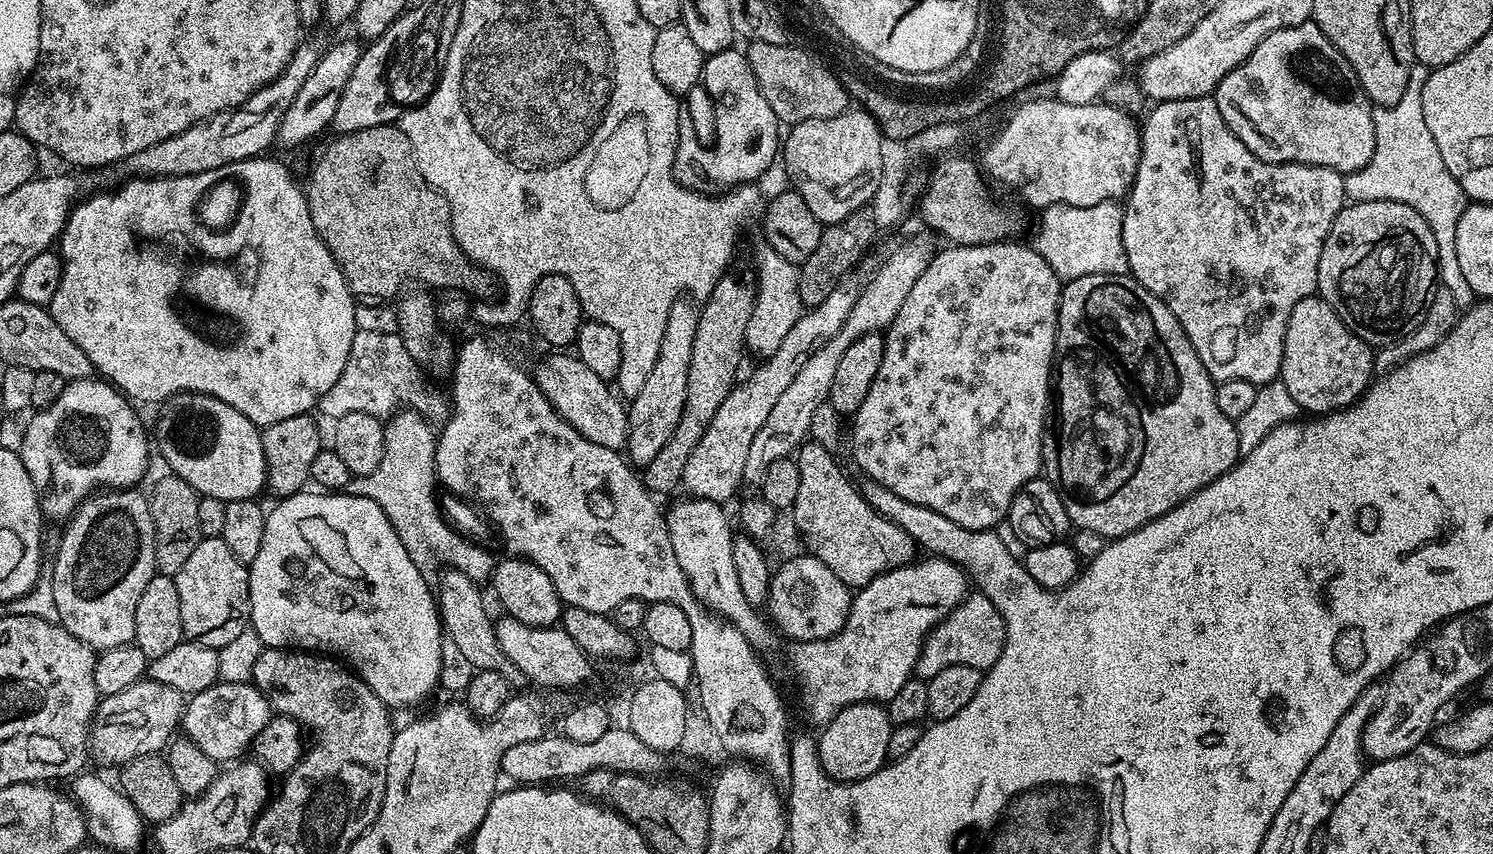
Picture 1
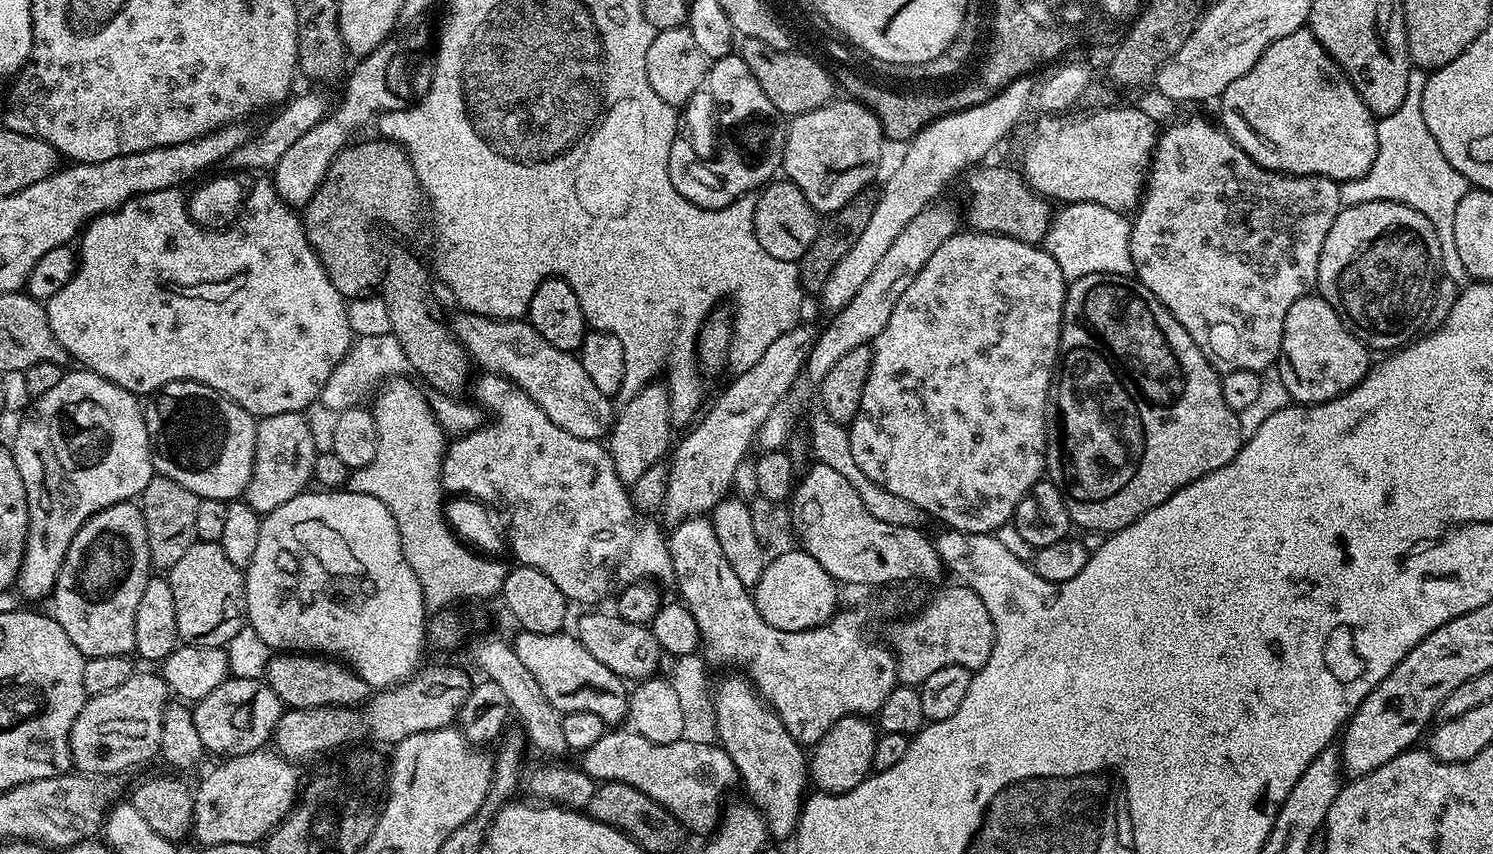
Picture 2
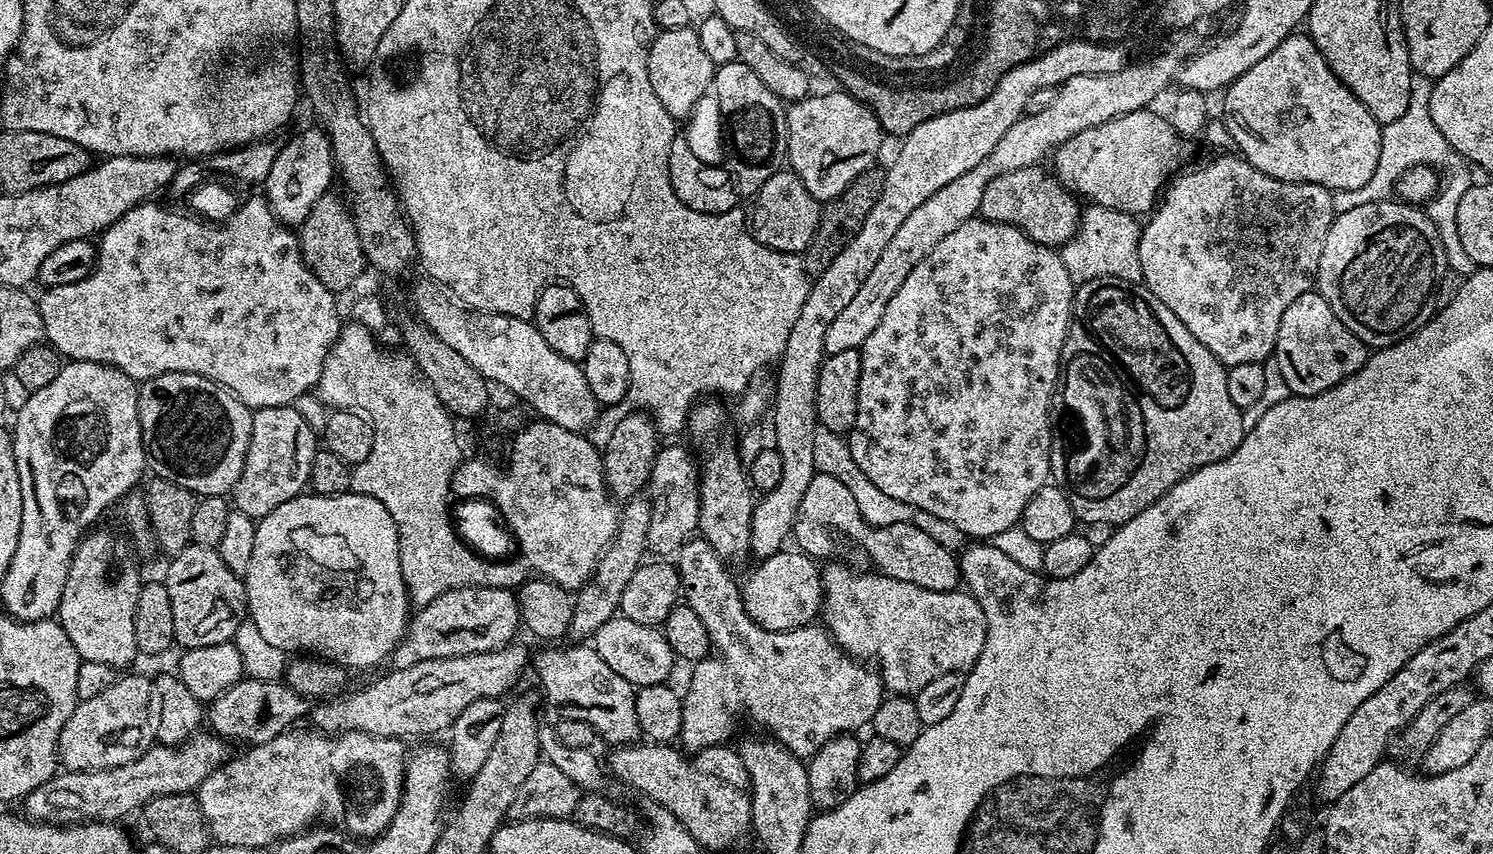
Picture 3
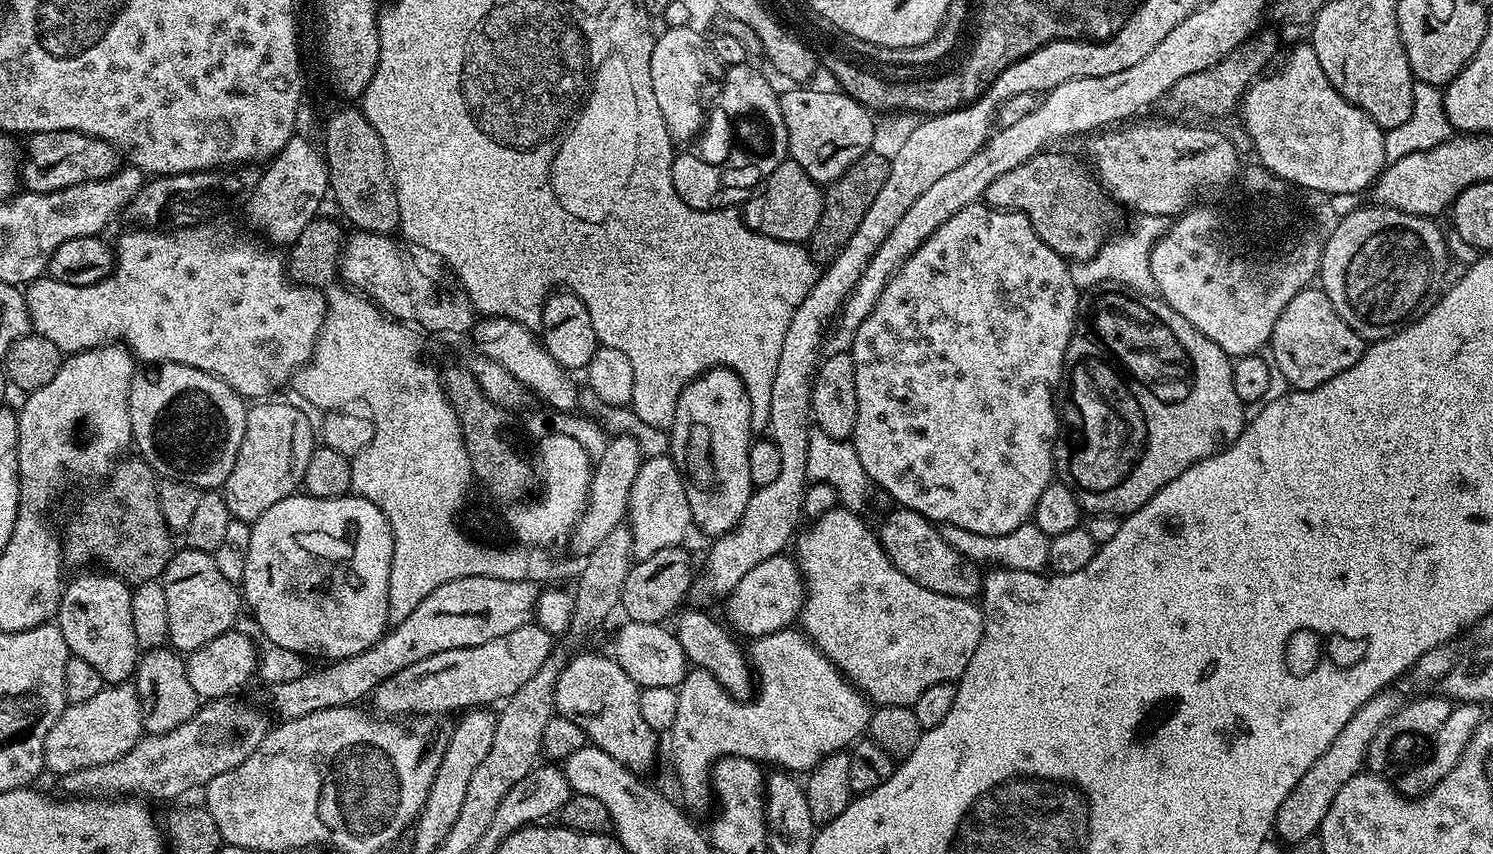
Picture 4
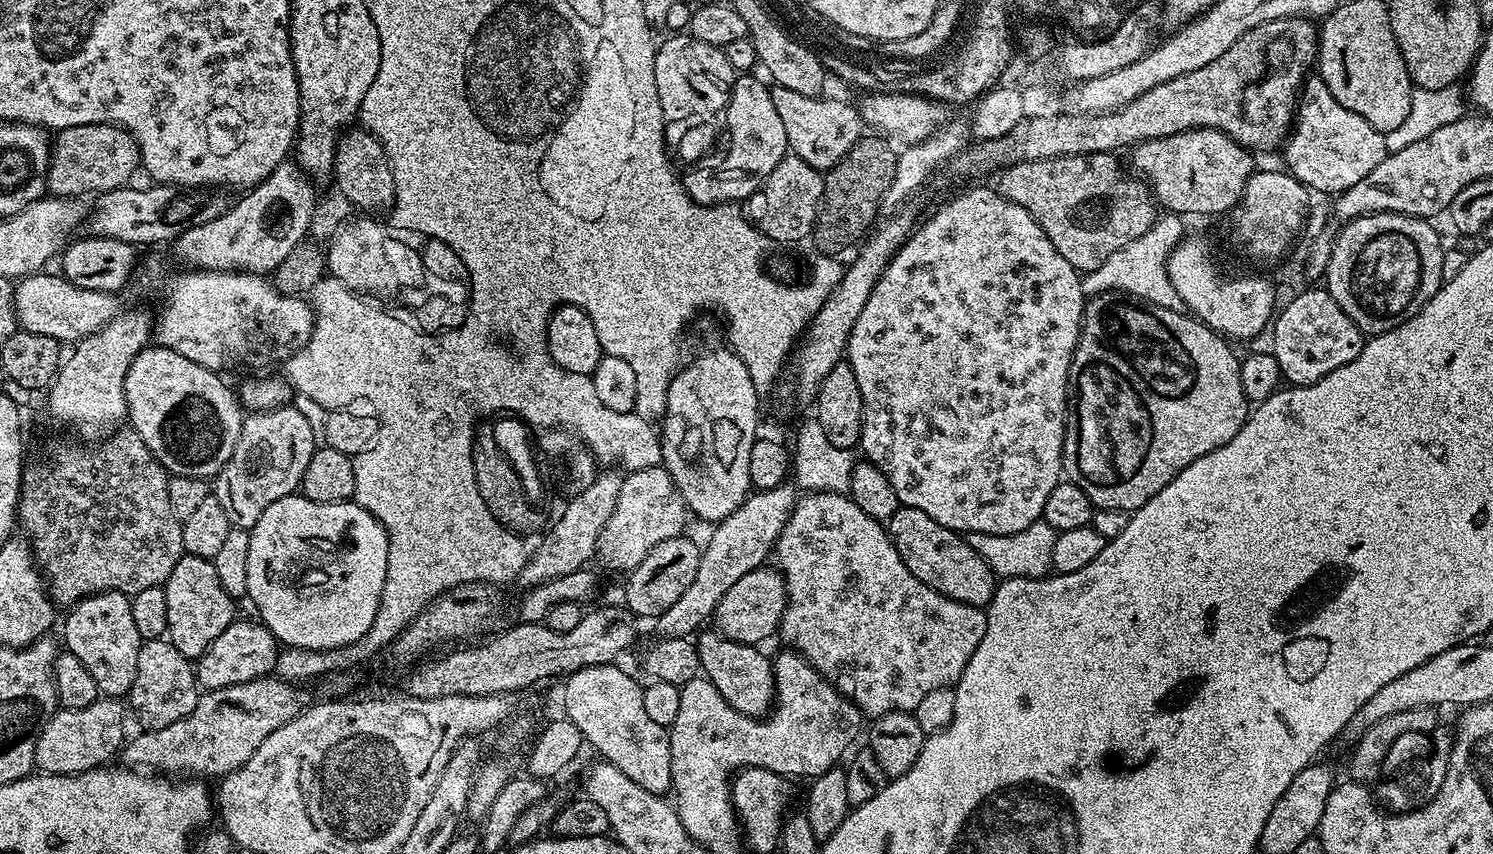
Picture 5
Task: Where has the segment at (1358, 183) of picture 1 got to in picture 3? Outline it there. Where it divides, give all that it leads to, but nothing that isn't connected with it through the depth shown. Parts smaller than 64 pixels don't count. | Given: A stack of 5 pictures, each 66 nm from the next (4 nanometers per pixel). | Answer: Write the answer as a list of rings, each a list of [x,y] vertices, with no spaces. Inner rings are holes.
[[[1413,75],[1410,82],[1410,106],[1406,106],[1406,114],[1402,114],[1402,118],[1394,118],[1394,122],[1383,125],[1380,129],[1382,150],[1378,154],[1378,167],[1370,177],[1370,182],[1366,182],[1366,186],[1358,186],[1358,190],[1332,192],[1332,210],[1333,213],[1345,212],[1354,210],[1354,206],[1366,206],[1366,202],[1385,199],[1391,193],[1388,191],[1391,188],[1393,191],[1399,185],[1400,176],[1414,166],[1425,164],[1439,170],[1442,173],[1440,187],[1436,189],[1435,196],[1428,201],[1426,211],[1438,230],[1438,238],[1442,238],[1444,243],[1447,267],[1463,278],[1471,276],[1477,269],[1476,263],[1472,261],[1470,254],[1466,254],[1466,249],[1458,238],[1458,202],[1462,202],[1462,194],[1472,188],[1473,169],[1463,156],[1453,152],[1450,142],[1442,138],[1442,130],[1434,126],[1434,118],[1430,118],[1432,86],[1433,81],[1429,77]]]

